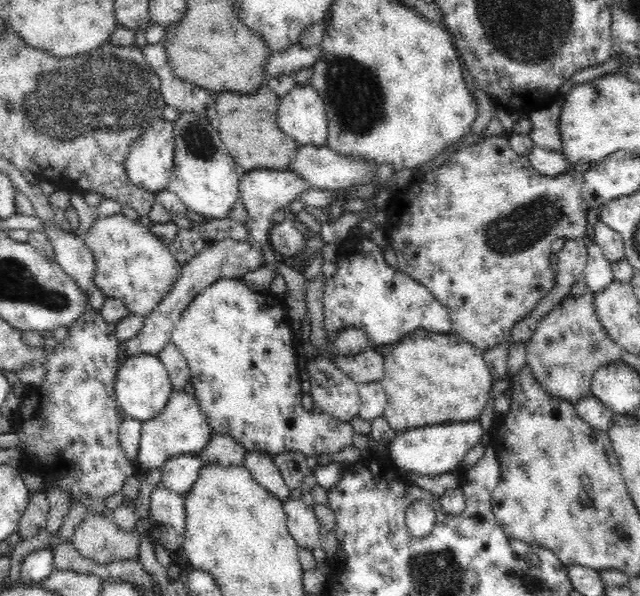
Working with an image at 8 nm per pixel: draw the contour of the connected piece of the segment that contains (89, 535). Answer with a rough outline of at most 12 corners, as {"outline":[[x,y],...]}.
{"outline":[[89,513],[71,542],[103,565],[138,560],[141,535]]}

